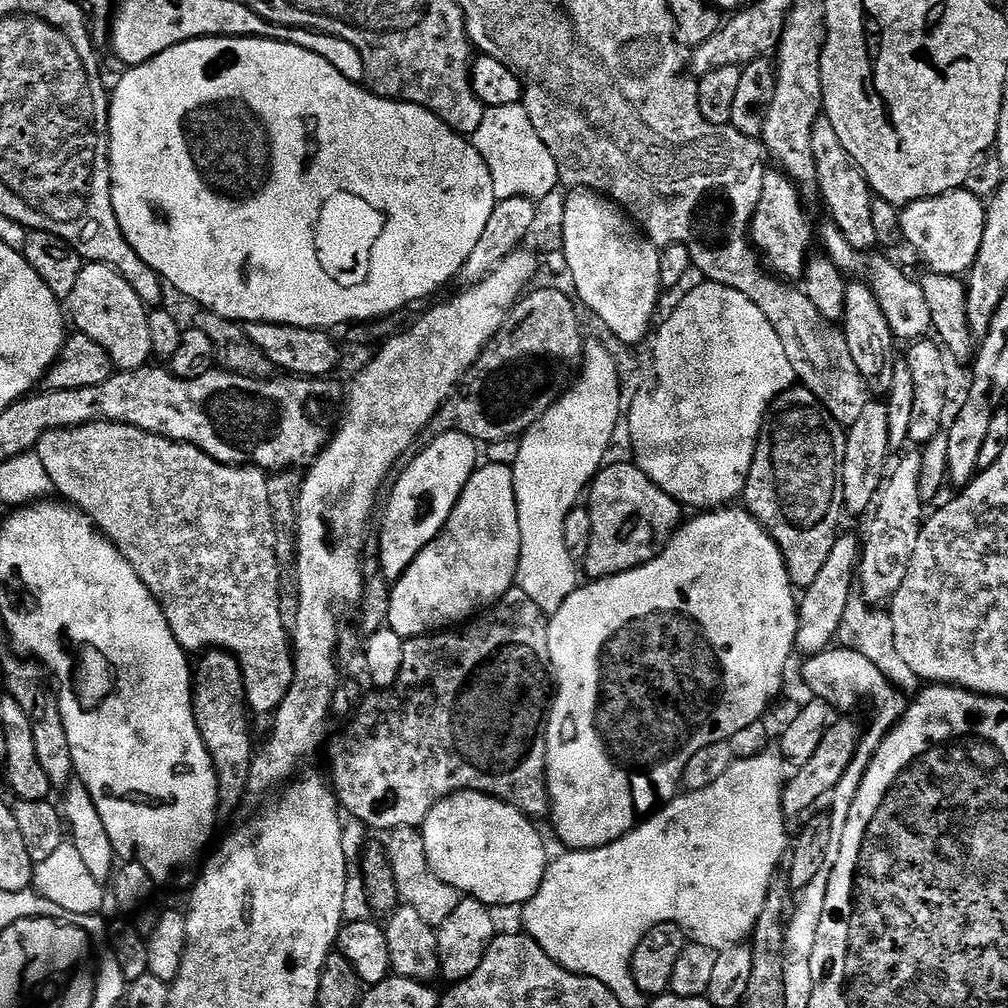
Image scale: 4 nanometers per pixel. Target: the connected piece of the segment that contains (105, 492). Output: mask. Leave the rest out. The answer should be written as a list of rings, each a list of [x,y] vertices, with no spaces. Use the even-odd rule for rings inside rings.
[[[95,420],[93,424],[83,424],[77,428],[59,428],[42,434],[34,451],[38,454],[38,458],[42,458],[42,466],[46,466],[46,474],[50,474],[53,489],[57,493],[61,492],[69,500],[67,503],[73,509],[81,508],[84,511],[81,513],[108,537],[108,541],[118,549],[122,558],[126,558],[126,562],[134,566],[134,574],[138,574],[138,578],[148,587],[152,597],[159,602],[176,641],[186,650],[200,648],[199,650],[223,650],[232,653],[239,659],[240,669],[244,675],[244,698],[247,707],[253,713],[275,713],[277,706],[286,698],[288,687],[292,684],[294,648],[290,643],[290,632],[286,627],[284,611],[280,609],[282,569],[280,560],[276,557],[278,524],[274,516],[272,520],[272,496],[268,493],[269,477],[259,468],[219,464],[217,460],[210,458],[193,444],[180,444],[177,440],[155,436],[129,424],[113,424],[111,420]]]

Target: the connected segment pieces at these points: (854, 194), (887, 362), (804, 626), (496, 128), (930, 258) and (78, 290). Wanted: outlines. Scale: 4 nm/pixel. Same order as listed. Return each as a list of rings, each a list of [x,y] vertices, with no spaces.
[[[821,114],[814,122],[812,131],[814,142],[814,158],[816,159],[816,184],[824,195],[824,204],[828,207],[831,223],[850,242],[852,248],[872,250],[877,247],[874,234],[873,215],[871,202],[874,193],[868,186],[863,172],[852,163],[852,159],[846,154],[842,142],[838,142],[838,134],[834,126],[830,126],[828,117]]]
[[[852,280],[848,283],[842,331],[850,354],[868,384],[869,393],[878,398],[885,397],[893,384],[893,370],[896,365],[892,350],[894,337],[882,308],[865,281]]]
[[[837,535],[834,550],[830,550],[830,558],[826,558],[826,566],[822,566],[812,585],[803,589],[798,604],[800,629],[796,632],[796,648],[807,654],[823,653],[837,639],[846,606],[853,595],[852,579],[855,581],[858,576],[858,540],[844,535]]]
[[[523,103],[487,109],[482,126],[478,126],[476,131],[474,143],[490,170],[497,200],[525,196],[540,202],[540,199],[548,197],[559,187],[557,163],[534,130]]]
[[[965,188],[930,199],[915,200],[900,212],[903,239],[924,259],[924,266],[929,271],[943,276],[963,277],[971,271],[981,249],[986,209],[983,199],[970,194]]]
[[[85,263],[82,274],[78,274],[78,286],[74,286],[72,291],[71,304],[70,320],[71,323],[72,320],[76,323],[74,325],[75,331],[94,338],[94,342],[98,342],[98,346],[102,346],[102,350],[106,350],[106,354],[110,354],[113,365],[117,369],[133,372],[136,368],[145,367],[153,359],[150,327],[147,321],[150,313],[149,309],[138,298],[134,286],[130,286],[130,282],[126,282],[126,278],[118,275],[113,268],[105,264]]]

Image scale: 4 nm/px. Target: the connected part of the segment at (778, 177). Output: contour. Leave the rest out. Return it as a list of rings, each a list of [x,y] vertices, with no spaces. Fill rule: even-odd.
[[[764,172],[762,198],[752,213],[750,243],[762,257],[767,271],[781,281],[796,282],[804,275],[804,266],[810,259],[812,248],[812,220],[800,201],[801,189],[789,180],[783,172]],[[764,255],[764,256],[763,256]],[[768,263],[768,264],[767,264]]]

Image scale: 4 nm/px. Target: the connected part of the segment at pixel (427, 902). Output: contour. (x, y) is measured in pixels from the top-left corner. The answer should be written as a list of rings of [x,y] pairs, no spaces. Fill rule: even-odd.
[[[393,828],[387,833],[386,851],[388,861],[394,870],[394,882],[398,886],[400,900],[412,908],[432,928],[437,929],[446,922],[454,910],[457,910],[462,894],[454,886],[442,882],[434,870],[430,870],[430,862],[426,858],[424,834],[420,828]]]

